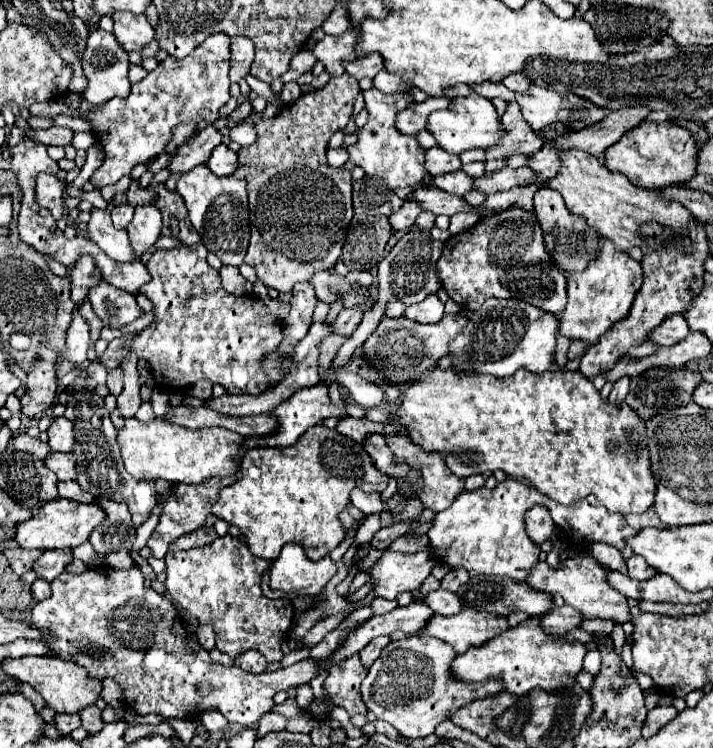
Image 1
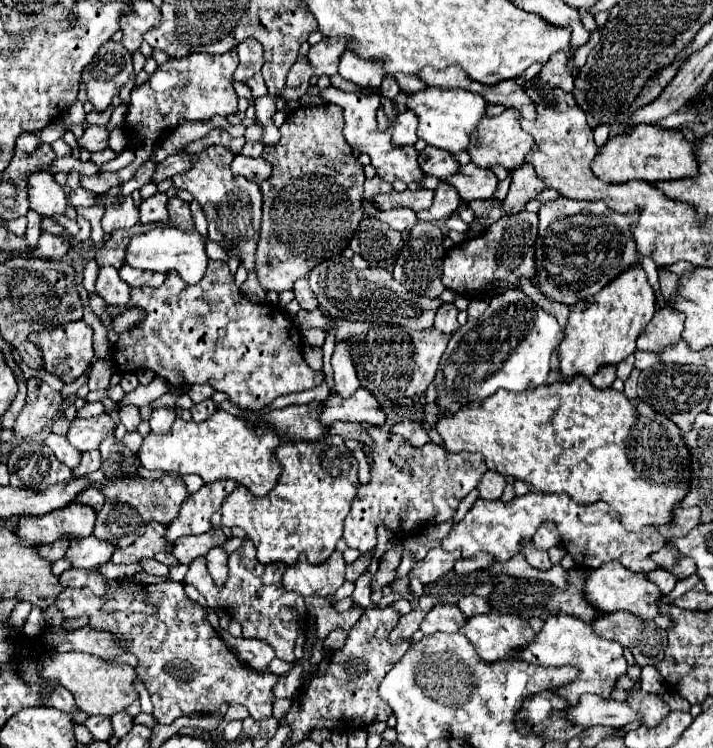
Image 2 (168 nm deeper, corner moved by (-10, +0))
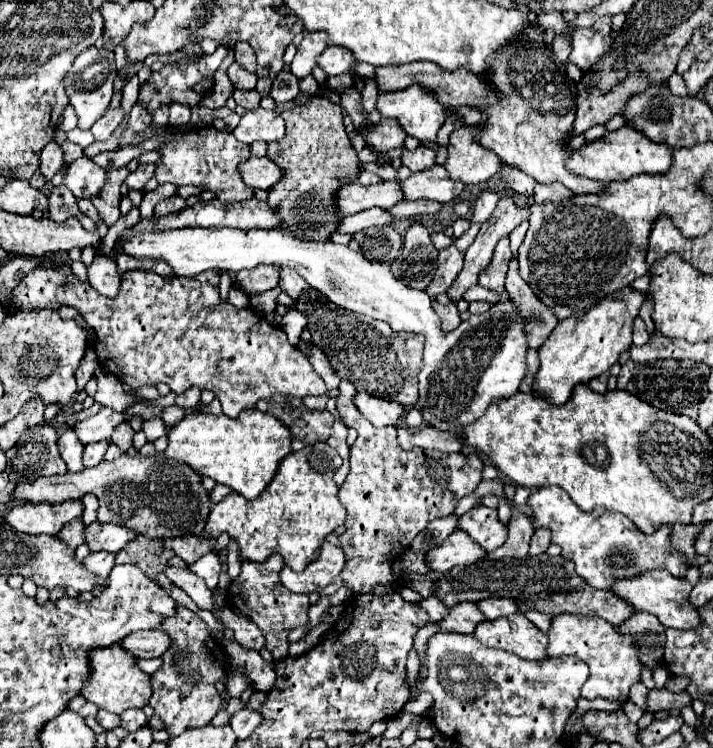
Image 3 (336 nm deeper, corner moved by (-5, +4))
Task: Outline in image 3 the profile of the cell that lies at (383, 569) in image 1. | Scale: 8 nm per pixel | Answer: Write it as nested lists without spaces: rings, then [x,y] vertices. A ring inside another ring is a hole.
[[[456,529],[442,545],[426,553],[426,565],[434,573],[446,573],[454,565],[470,565],[484,559],[484,555],[486,551],[474,545],[474,539]]]

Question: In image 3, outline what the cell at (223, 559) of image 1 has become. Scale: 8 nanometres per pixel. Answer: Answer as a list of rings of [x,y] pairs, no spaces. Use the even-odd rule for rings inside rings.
[[[278,555],[268,557],[264,563],[242,561],[240,575],[228,587],[230,607],[234,611],[246,615],[248,619],[252,619],[262,629],[262,633],[266,637],[266,649],[274,655],[276,663],[284,661],[288,657],[288,647],[290,647],[288,633],[294,627],[308,623],[308,609],[310,609],[308,595],[292,593],[280,583],[280,569],[282,567],[284,567],[284,561]]]

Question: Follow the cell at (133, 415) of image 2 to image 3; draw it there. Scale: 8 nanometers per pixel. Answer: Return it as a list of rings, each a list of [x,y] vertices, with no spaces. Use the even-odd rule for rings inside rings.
[[[124,421],[122,425],[118,425],[112,433],[112,443],[116,443],[120,449],[128,451],[132,447],[132,437],[134,437],[134,431],[130,427],[128,421]]]

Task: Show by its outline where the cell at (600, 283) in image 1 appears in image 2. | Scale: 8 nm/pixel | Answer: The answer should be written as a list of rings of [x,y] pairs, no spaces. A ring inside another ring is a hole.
[[[635,265],[621,273],[611,285],[603,287],[585,303],[577,303],[571,309],[567,327],[563,329],[563,341],[557,349],[559,371],[563,381],[573,381],[577,375],[593,377],[599,367],[617,365],[625,357],[635,353],[635,341],[641,329],[651,321],[655,313],[655,291],[647,283],[647,275],[641,265]]]

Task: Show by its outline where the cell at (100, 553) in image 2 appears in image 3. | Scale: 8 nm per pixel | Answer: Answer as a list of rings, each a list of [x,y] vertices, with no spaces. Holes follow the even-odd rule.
[[[98,521],[86,525],[84,529],[84,543],[90,547],[92,553],[96,551],[108,551],[108,553],[118,553],[128,541],[136,537],[134,531],[120,527],[120,525],[102,525]]]

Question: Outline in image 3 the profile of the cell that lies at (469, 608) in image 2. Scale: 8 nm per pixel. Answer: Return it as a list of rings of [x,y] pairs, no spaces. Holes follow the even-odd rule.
[[[490,597],[490,599],[478,601],[476,605],[488,619],[498,619],[498,617],[504,617],[504,615],[518,611],[512,597]]]

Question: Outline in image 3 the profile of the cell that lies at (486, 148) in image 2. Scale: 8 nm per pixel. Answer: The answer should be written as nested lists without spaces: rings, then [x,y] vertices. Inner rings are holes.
[[[466,125],[450,133],[446,169],[450,169],[450,177],[466,181],[466,185],[484,183],[500,171],[500,157],[480,145],[476,137],[478,125]]]

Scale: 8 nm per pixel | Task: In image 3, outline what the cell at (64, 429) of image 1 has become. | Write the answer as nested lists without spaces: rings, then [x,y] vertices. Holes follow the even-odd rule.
[[[102,407],[98,415],[84,419],[80,423],[74,425],[74,431],[78,435],[78,439],[88,445],[88,443],[98,443],[104,439],[110,439],[112,431],[116,425],[120,425],[124,421],[122,413],[110,409],[110,407]]]

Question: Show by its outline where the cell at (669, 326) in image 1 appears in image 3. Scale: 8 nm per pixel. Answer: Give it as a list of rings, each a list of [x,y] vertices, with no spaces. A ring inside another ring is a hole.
[[[638,317],[634,321],[634,345],[644,345],[650,341],[650,337],[652,337],[652,333],[646,329],[646,323]]]

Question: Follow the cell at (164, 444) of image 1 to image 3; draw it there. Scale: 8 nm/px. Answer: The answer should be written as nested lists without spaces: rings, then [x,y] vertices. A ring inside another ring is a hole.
[[[248,409],[238,419],[212,413],[188,413],[168,431],[168,447],[162,455],[190,465],[196,473],[228,485],[246,499],[256,499],[274,477],[286,453],[290,453],[290,431],[270,413]]]

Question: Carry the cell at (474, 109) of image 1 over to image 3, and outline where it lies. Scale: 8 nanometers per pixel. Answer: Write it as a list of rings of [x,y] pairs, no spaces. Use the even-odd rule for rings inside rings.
[[[418,83],[402,89],[402,91],[380,93],[376,109],[382,113],[382,117],[396,119],[408,135],[412,135],[420,141],[432,141],[432,143],[436,143],[436,133],[444,125],[444,121],[448,117],[448,111],[450,111],[444,103],[440,103],[440,99],[436,97],[434,91],[430,91],[430,89],[426,89]]]

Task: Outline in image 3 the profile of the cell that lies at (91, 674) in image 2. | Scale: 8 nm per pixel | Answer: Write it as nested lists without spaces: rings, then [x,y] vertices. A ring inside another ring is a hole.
[[[118,645],[92,649],[88,653],[90,677],[88,677],[80,695],[86,701],[94,703],[98,709],[104,709],[104,711],[110,711],[110,713],[116,713],[116,715],[120,715],[122,711],[126,711],[130,707],[144,707],[148,703],[150,695],[152,695],[150,675],[140,671],[134,665],[134,661],[136,661],[136,657],[132,653],[118,649]]]

